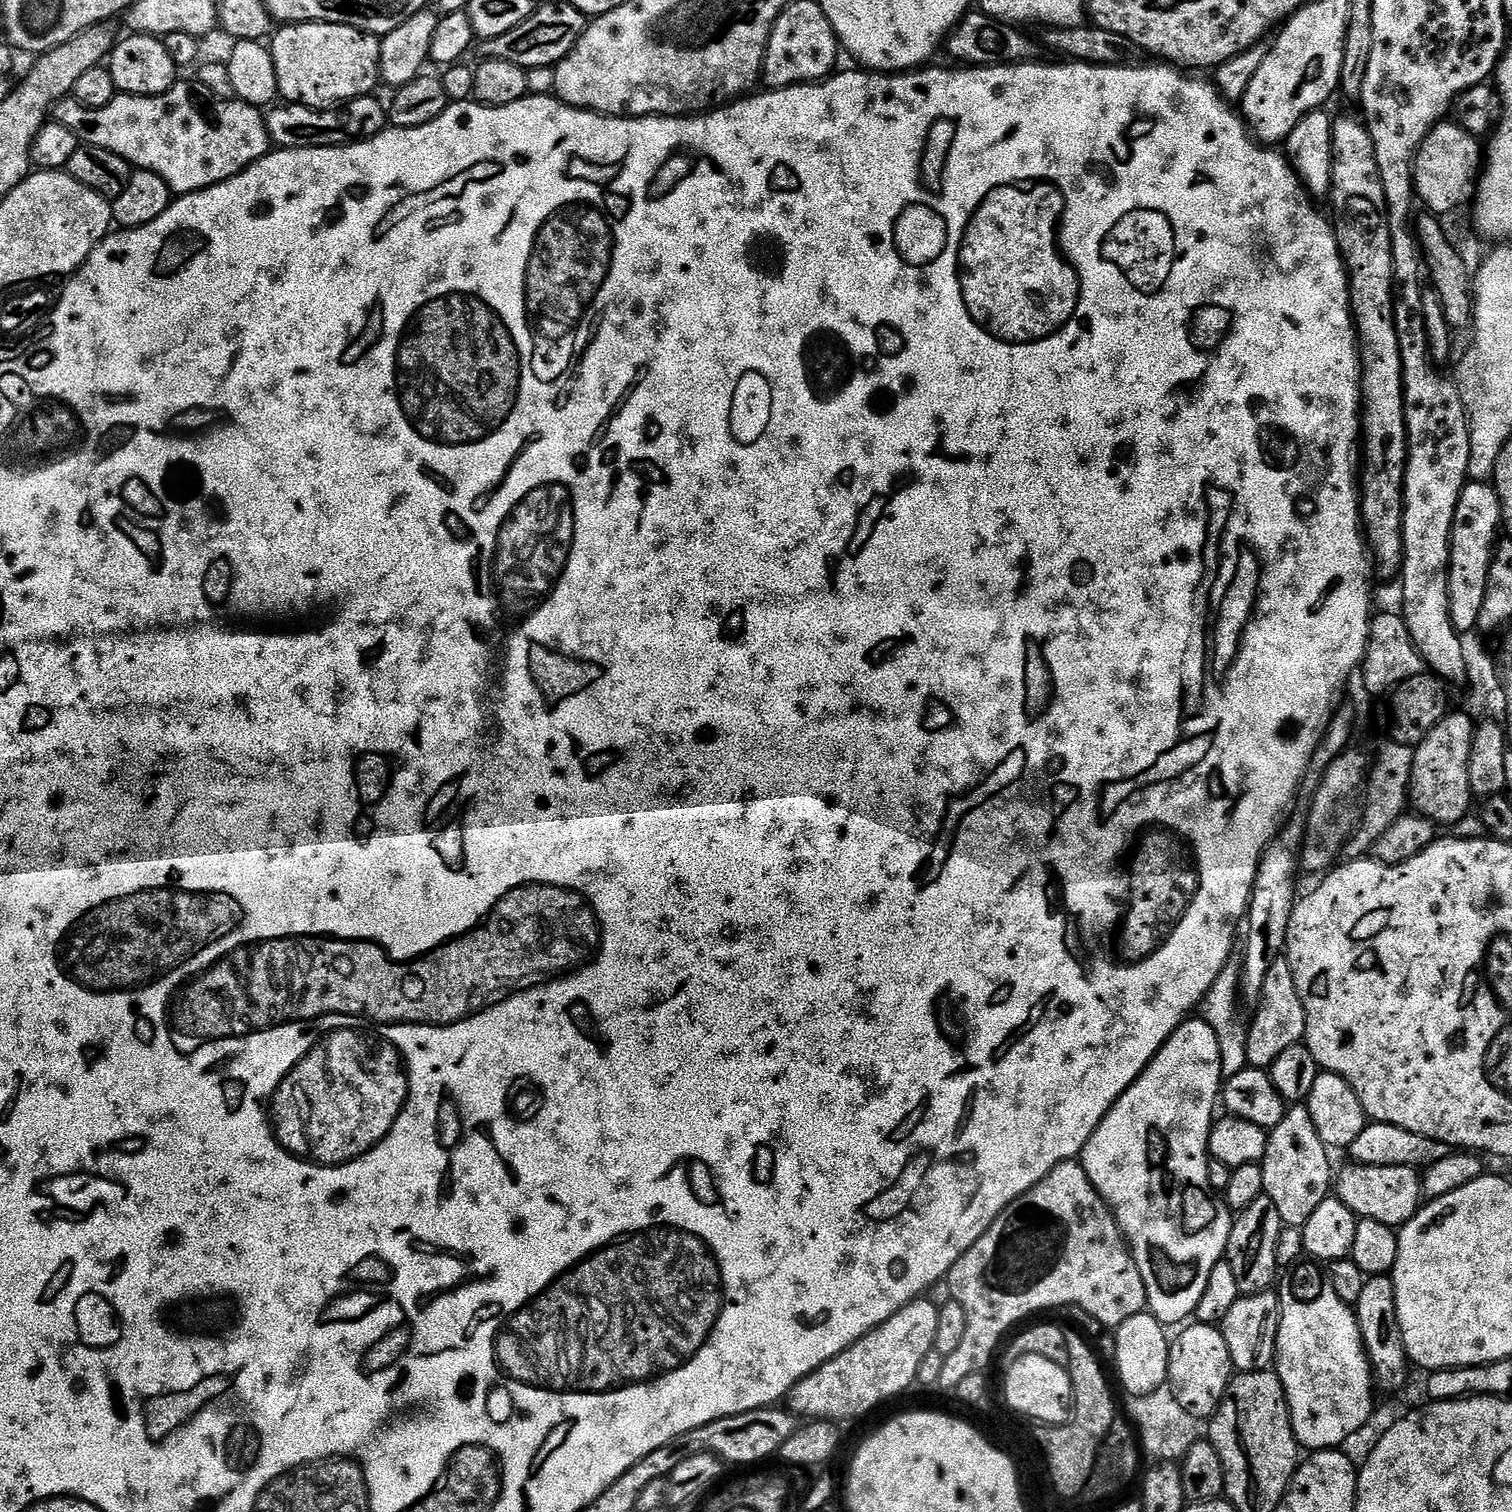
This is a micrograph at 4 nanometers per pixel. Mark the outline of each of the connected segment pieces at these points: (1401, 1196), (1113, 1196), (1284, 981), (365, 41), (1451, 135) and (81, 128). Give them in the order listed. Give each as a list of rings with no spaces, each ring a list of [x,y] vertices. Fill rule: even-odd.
[[[1349,1163],[1349,1168],[1339,1169],[1338,1175],[1334,1180],[1334,1192],[1340,1201],[1350,1210],[1357,1218],[1365,1220],[1377,1220],[1386,1226],[1399,1229],[1408,1223],[1422,1207],[1422,1180],[1415,1168],[1399,1168],[1398,1166],[1366,1166],[1365,1164]]]
[[[1202,1018],[1185,1020],[1156,1051],[1144,1073],[1116,1099],[1082,1153],[1086,1174],[1094,1190],[1098,1190],[1105,1204],[1112,1209],[1142,1274],[1148,1295],[1147,1311],[1165,1326],[1183,1325],[1195,1313],[1206,1291],[1210,1270],[1225,1259],[1228,1251],[1234,1213],[1212,1189],[1208,1177],[1208,1135],[1212,1133],[1212,1111],[1216,1104],[1218,1108],[1223,1076],[1218,1038],[1212,1027]]]
[[[1276,959],[1270,970],[1266,970],[1266,982],[1262,982],[1260,999],[1255,1008],[1256,1017],[1252,1024],[1250,1020],[1247,1025],[1246,1058],[1251,1067],[1268,1070],[1278,1054],[1282,1054],[1282,1050],[1290,1050],[1290,1046],[1303,1041],[1306,1030],[1306,1010],[1302,1006],[1302,1000],[1298,998],[1298,990],[1294,986],[1294,976],[1287,959]]]
[[[292,22],[275,33],[270,40],[270,51],[272,53],[272,61],[274,62],[274,70],[278,78],[278,86],[280,87],[279,95],[285,96],[283,99],[289,104],[301,104],[307,108],[327,109],[329,106],[340,106],[350,100],[356,100],[359,96],[367,96],[375,93],[376,80],[381,79],[380,75],[380,41],[381,37],[374,36],[370,32],[360,32],[356,28],[351,28],[345,24],[322,24],[319,22]]]
[[[1455,122],[1435,124],[1417,150],[1412,165],[1412,182],[1419,203],[1421,200],[1431,215],[1447,217],[1447,212],[1454,211],[1467,196],[1469,199],[1474,177],[1481,166],[1482,144],[1477,137],[1471,136],[1465,128],[1459,128]]]
[[[177,82],[172,89],[157,96],[125,96],[117,94],[113,100],[101,108],[87,108],[82,102],[71,98],[59,100],[54,109],[55,123],[66,126],[85,144],[102,146],[110,154],[118,154],[133,169],[158,174],[176,194],[200,192],[245,172],[254,162],[258,162],[270,151],[268,121],[265,113],[257,105],[233,98],[220,100],[206,86],[198,82],[183,84]]]

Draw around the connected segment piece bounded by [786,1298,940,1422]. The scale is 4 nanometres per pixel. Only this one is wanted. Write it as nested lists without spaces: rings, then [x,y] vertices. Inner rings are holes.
[[[927,1298],[912,1300],[905,1308],[899,1308],[873,1332],[867,1332],[842,1354],[798,1381],[786,1397],[787,1407],[797,1417],[841,1422],[864,1416],[879,1404],[902,1395],[911,1384],[917,1383],[916,1375],[918,1366],[922,1366],[922,1358],[934,1351],[939,1313],[940,1310]]]

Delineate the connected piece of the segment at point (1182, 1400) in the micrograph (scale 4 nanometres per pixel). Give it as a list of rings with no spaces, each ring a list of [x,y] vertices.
[[[1192,1322],[1184,1330],[1177,1340],[1175,1337],[1171,1341],[1168,1349],[1166,1384],[1172,1388],[1179,1406],[1204,1422],[1216,1412],[1216,1407],[1226,1394],[1228,1383],[1234,1375],[1232,1359],[1230,1350],[1226,1350],[1226,1338],[1220,1333],[1219,1327]]]

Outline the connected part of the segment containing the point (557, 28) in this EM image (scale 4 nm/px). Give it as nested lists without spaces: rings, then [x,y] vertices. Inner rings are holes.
[[[548,4],[545,8],[537,7],[526,22],[514,26],[514,30],[506,30],[506,34],[498,34],[498,38],[490,38],[479,45],[480,56],[490,60],[514,62],[514,66],[525,70],[530,68],[551,68],[559,64],[562,58],[570,54],[570,50],[578,42],[578,38],[586,27],[586,17],[572,5]]]

